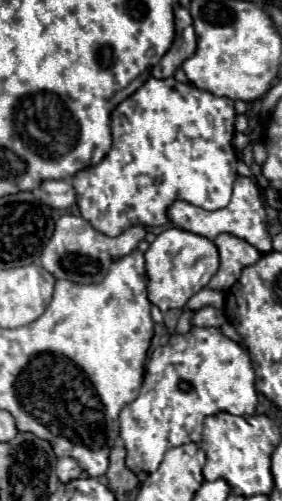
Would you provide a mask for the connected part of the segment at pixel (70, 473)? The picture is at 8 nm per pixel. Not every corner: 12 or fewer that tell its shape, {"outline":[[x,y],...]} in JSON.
{"outline":[[60,457],[56,475],[62,483],[82,477],[80,465],[72,457]]}

